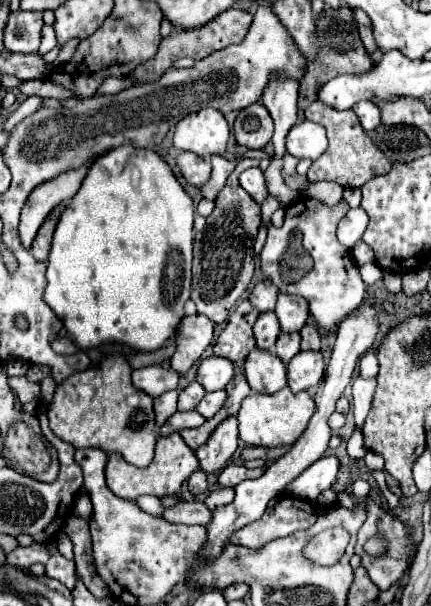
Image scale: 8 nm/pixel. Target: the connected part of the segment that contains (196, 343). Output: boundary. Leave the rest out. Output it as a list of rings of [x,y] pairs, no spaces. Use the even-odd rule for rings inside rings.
[[[192,315],[184,317],[178,327],[176,337],[176,353],[172,355],[170,363],[176,373],[186,373],[204,353],[208,345],[212,345],[214,339],[214,323],[206,315]]]

